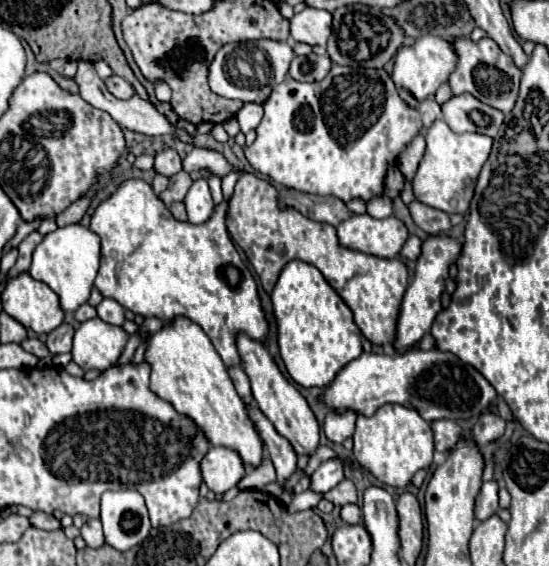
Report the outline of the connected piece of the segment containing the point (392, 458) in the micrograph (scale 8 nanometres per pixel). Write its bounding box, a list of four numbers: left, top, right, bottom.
[353,405,433,487]

